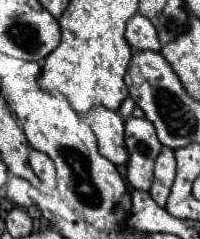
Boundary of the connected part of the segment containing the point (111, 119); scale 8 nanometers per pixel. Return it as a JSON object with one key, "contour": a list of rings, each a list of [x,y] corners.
{"contour":[[[94,105],[86,113],[86,121],[98,139],[98,151],[114,165],[126,165],[128,153],[124,145],[124,121],[122,117],[102,105]]]}

